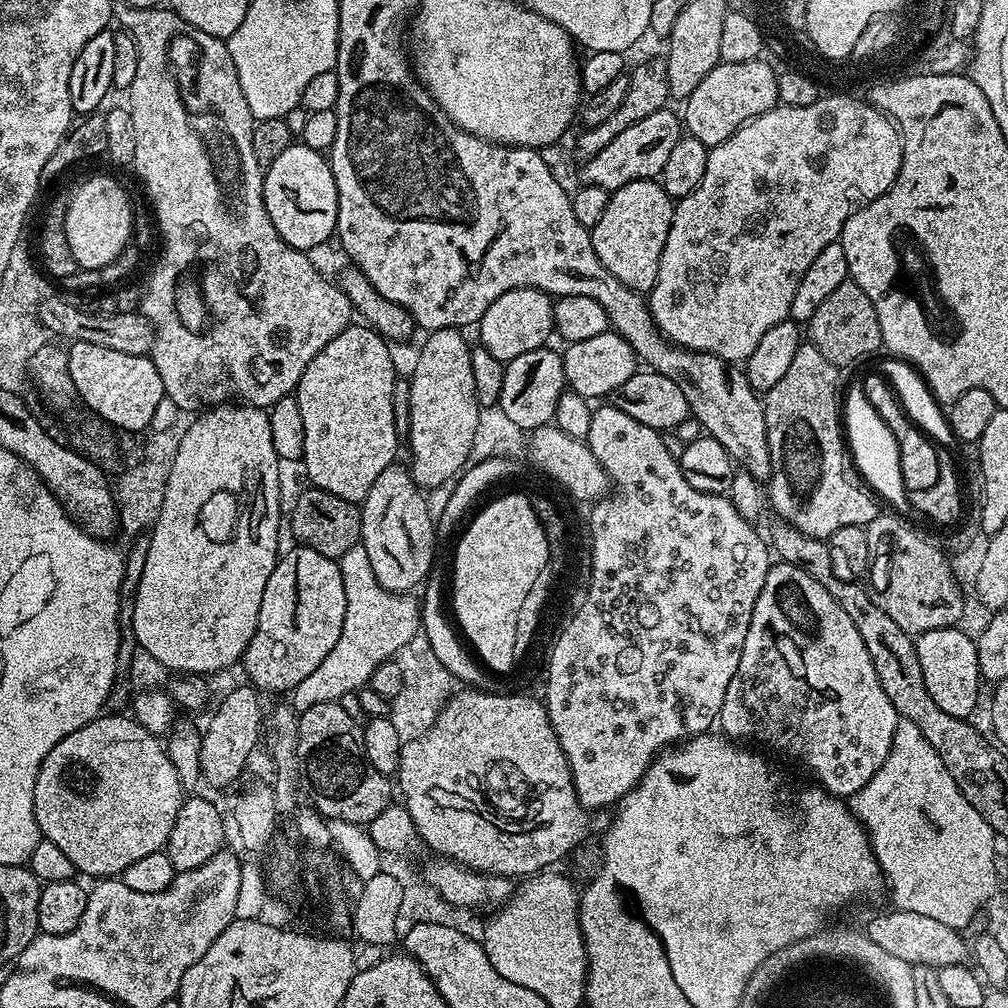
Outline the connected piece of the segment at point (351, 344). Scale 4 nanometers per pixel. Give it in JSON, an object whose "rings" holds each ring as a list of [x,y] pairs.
{"rings":[[[360,322],[348,325],[338,338],[326,342],[324,349],[306,366],[294,393],[298,410],[302,410],[302,427],[306,429],[302,467],[308,471],[311,487],[321,488],[338,498],[362,502],[370,486],[397,459],[398,437],[391,401],[397,374],[390,358],[389,341],[375,329]]]}

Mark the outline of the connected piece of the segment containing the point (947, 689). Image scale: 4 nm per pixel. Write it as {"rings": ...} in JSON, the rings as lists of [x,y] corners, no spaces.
{"rings":[[[953,626],[922,632],[915,637],[914,643],[922,678],[926,682],[926,690],[934,706],[938,706],[938,710],[946,710],[946,714],[954,718],[963,720],[971,717],[971,712],[980,700],[982,677],[978,666],[976,640],[958,629],[959,627]]]}

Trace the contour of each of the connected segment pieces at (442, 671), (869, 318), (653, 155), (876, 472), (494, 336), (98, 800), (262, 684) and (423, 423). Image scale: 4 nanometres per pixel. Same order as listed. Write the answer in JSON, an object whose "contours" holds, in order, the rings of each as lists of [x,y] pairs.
{"contours":[[[[423,632],[417,633],[414,638],[396,651],[392,659],[402,670],[403,686],[400,692],[389,701],[388,719],[398,733],[401,744],[408,744],[420,738],[436,724],[437,714],[447,703],[458,686],[456,676],[438,661],[431,649],[430,640]]],[[[851,282],[838,286],[838,290],[834,290],[834,294],[830,294],[822,306],[818,306],[812,319],[807,321],[806,336],[830,363],[837,366],[852,364],[882,348],[880,323],[872,299]]],[[[668,106],[662,107],[634,126],[626,126],[626,130],[618,134],[618,138],[607,144],[606,150],[598,150],[598,154],[587,157],[583,161],[583,183],[602,186],[611,194],[626,186],[626,182],[656,180],[682,135],[681,117],[677,113],[675,116],[670,109]]],[[[856,382],[848,390],[845,389],[842,398],[842,427],[853,464],[856,466],[857,472],[860,473],[861,479],[877,497],[890,502],[895,507],[893,508],[895,511],[902,512],[902,509],[907,509],[910,498],[907,488],[902,482],[897,440],[881,416],[870,406],[863,394],[861,383]]],[[[537,288],[510,290],[495,300],[486,314],[482,314],[478,325],[479,343],[490,350],[494,358],[507,362],[518,358],[518,354],[545,347],[549,343],[548,335],[553,335],[555,322],[554,300],[547,292]]],[[[101,714],[86,726],[82,726],[82,730],[74,730],[74,734],[66,734],[66,738],[62,738],[62,742],[58,742],[58,746],[54,746],[54,750],[50,750],[50,754],[46,754],[46,758],[38,770],[38,778],[34,782],[34,818],[40,827],[41,837],[54,842],[54,846],[59,846],[62,854],[66,854],[66,858],[70,858],[77,873],[85,872],[88,876],[96,876],[92,878],[116,878],[123,874],[126,866],[138,862],[138,858],[146,858],[146,854],[154,854],[167,845],[170,830],[174,830],[174,818],[178,818],[178,810],[185,798],[186,792],[179,784],[178,773],[167,756],[167,750],[161,737],[147,732],[131,715]]],[[[292,546],[288,553],[281,555],[274,566],[274,574],[270,574],[270,582],[266,582],[266,590],[262,594],[262,610],[258,610],[258,622],[254,630],[254,638],[244,651],[242,669],[253,688],[261,693],[284,692],[292,689],[322,666],[326,654],[334,650],[338,638],[342,634],[342,622],[346,618],[346,586],[342,582],[342,570],[335,559],[310,548]]],[[[458,328],[428,332],[420,345],[418,366],[410,379],[410,430],[406,444],[412,447],[412,481],[421,489],[436,488],[465,470],[471,442],[477,429],[480,403],[474,390],[470,366],[472,348]]]]}

